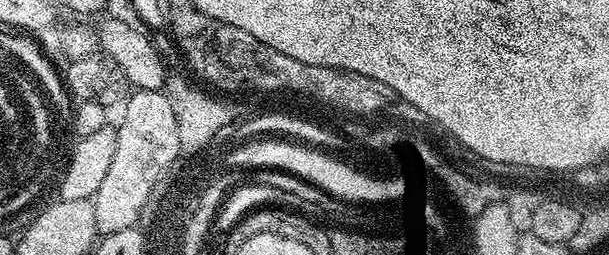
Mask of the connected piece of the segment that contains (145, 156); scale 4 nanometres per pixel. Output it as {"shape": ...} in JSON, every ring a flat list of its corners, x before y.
{"shape":[[137,89,123,102,124,114,115,126,118,147,114,147,114,159,102,178,102,187,91,198,97,234,133,228,152,197,156,173,172,160,173,153,179,153,181,134,173,125,173,103,167,92,158,89]]}

